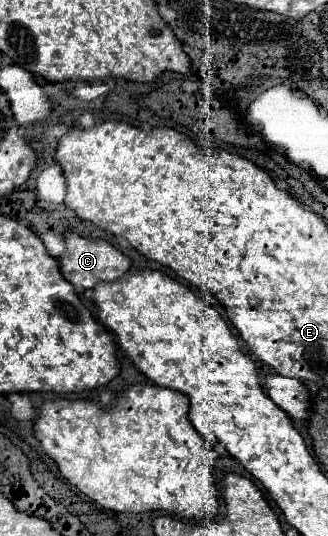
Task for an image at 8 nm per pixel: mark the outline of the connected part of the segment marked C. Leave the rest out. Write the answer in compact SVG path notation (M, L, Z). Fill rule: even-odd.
M69 231L65 235L65 243L67 243L67 255L63 259L59 259L59 267L61 267L63 277L75 287L93 289L101 281L109 281L111 283L111 281L121 279L131 269L131 259L125 257L119 249L115 249L113 245L109 245L103 239L79 237L77 233Z

